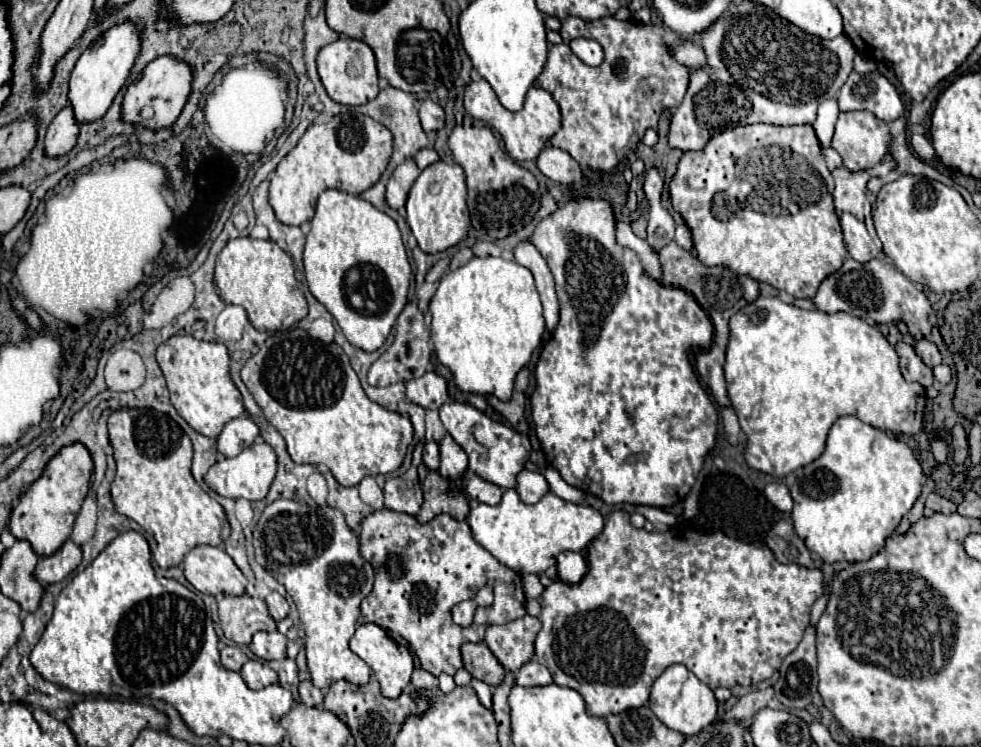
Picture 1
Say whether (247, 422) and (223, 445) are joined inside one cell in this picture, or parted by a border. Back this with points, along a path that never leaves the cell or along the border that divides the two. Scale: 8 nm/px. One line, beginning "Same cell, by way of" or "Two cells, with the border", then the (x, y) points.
Same cell, by way of (229, 429)

